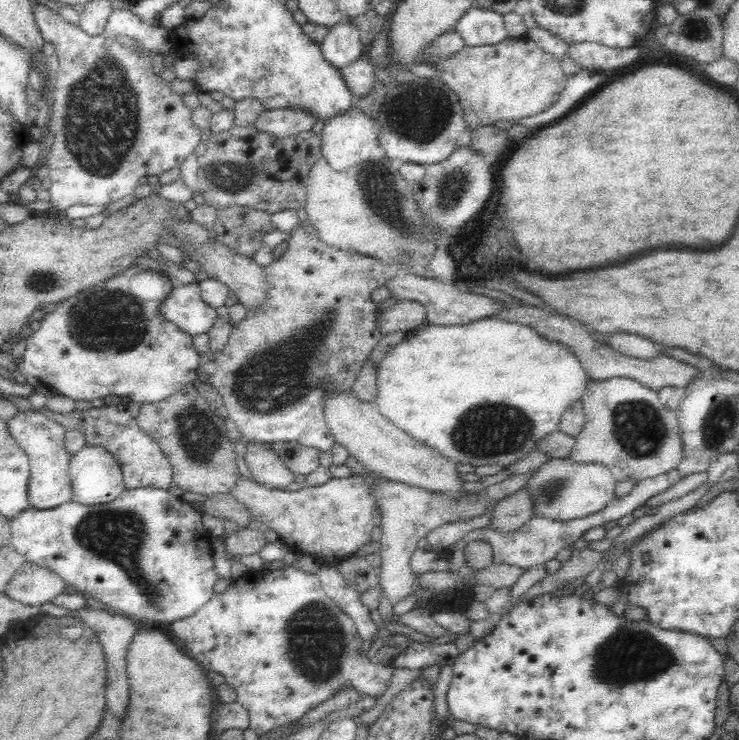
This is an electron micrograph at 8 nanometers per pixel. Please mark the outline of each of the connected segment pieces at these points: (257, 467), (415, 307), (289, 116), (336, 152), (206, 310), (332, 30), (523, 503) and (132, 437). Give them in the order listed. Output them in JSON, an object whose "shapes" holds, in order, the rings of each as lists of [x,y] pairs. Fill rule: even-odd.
{"shapes":[[[[246,442],[245,462],[250,476],[272,488],[286,488],[295,480],[295,474],[263,443]]],[[[403,300],[380,311],[380,330],[386,335],[394,331],[408,332],[423,325],[427,318],[425,306],[416,301]]],[[[270,108],[256,120],[259,131],[266,131],[273,135],[284,136],[308,130],[319,120],[312,110],[301,108]]],[[[357,107],[340,111],[339,114],[329,118],[322,127],[323,156],[336,170],[351,168],[354,163],[363,160],[385,158],[386,153],[380,147],[378,140],[378,131],[379,128],[373,118],[369,114],[364,114],[362,110],[358,110]]],[[[196,282],[174,287],[158,309],[166,320],[178,325],[182,332],[191,337],[207,334],[218,318],[216,309],[202,300],[199,284]]],[[[343,19],[328,28],[319,47],[322,58],[342,75],[344,68],[360,59],[363,44],[358,27]]],[[[528,487],[518,489],[494,506],[489,526],[502,531],[516,530],[526,524],[534,514],[534,495]]],[[[128,402],[118,405],[103,405],[100,408],[74,410],[69,413],[57,413],[42,406],[34,412],[46,413],[48,417],[58,421],[64,428],[82,427],[87,443],[100,444],[118,461],[122,469],[126,489],[152,487],[168,489],[172,486],[173,468],[169,460],[162,454],[160,447],[147,434],[144,434],[137,425],[137,414],[140,405]]]]}

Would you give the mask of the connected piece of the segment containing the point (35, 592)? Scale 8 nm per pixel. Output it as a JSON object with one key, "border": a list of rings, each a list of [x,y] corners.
{"border":[[[26,562],[10,577],[3,594],[23,606],[43,605],[66,593],[68,586],[62,577],[38,564]]]}

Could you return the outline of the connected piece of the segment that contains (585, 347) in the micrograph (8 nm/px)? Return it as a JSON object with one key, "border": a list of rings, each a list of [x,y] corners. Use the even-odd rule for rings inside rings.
{"border":[[[514,304],[512,308],[508,308],[506,312],[498,314],[502,319],[510,322],[518,321],[520,324],[532,327],[540,333],[542,338],[546,338],[550,342],[557,342],[572,352],[578,362],[581,364],[585,374],[594,380],[604,380],[612,377],[631,378],[641,382],[642,385],[651,388],[654,392],[662,390],[666,386],[674,386],[685,389],[690,382],[702,376],[702,371],[696,365],[672,358],[667,354],[660,354],[654,358],[632,358],[626,357],[618,352],[614,352],[611,348],[604,346],[597,340],[597,333],[586,324],[576,320],[575,318],[562,314],[548,314],[544,310],[538,308],[526,308],[526,306],[518,306]]]}

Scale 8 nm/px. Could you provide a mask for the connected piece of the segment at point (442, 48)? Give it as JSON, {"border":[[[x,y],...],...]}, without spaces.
{"border":[[[448,30],[428,41],[428,44],[417,52],[417,60],[432,67],[436,62],[458,52],[464,45],[466,44],[458,31]]]}

